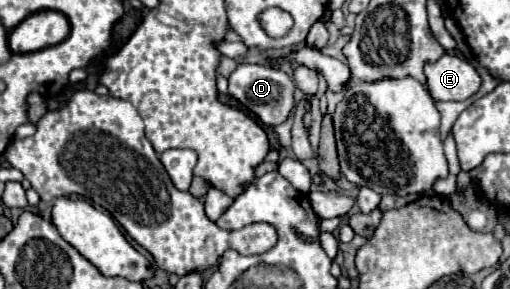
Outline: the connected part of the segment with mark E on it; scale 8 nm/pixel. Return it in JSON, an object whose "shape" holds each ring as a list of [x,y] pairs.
{"shape":[[[443,54],[435,64],[427,64],[425,76],[433,100],[461,102],[481,88],[479,72],[465,58],[453,54]]]}

